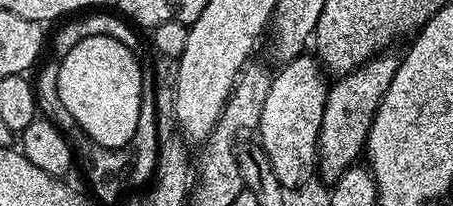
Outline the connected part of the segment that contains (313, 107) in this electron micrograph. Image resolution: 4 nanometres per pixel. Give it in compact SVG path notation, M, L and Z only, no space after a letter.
M307 56L284 62L282 69L272 74L270 91L263 102L263 115L256 127L256 132L261 133L259 146L284 190L310 184L317 168L317 140L323 121L327 80L316 56Z

